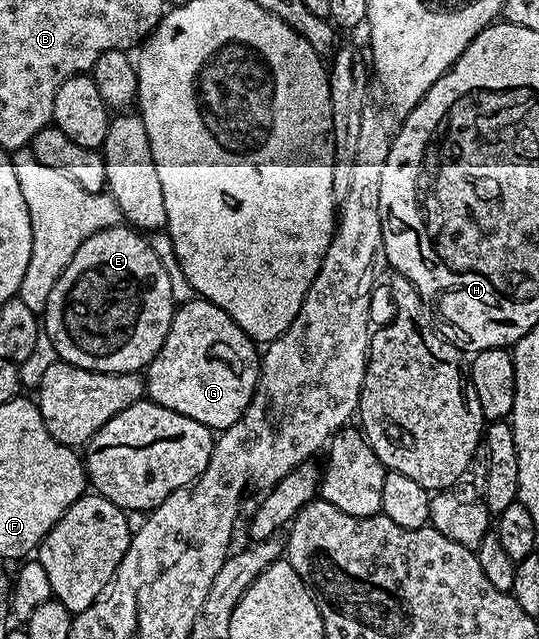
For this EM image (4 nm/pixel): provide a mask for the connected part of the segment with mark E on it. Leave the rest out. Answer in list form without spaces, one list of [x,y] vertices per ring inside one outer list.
[[[122,223],[91,235],[71,255],[67,271],[59,275],[55,287],[51,287],[51,299],[43,314],[43,333],[49,336],[53,349],[60,360],[75,367],[83,367],[100,373],[136,373],[144,370],[150,359],[163,347],[175,302],[171,295],[171,279],[152,244],[145,241],[138,230]]]

